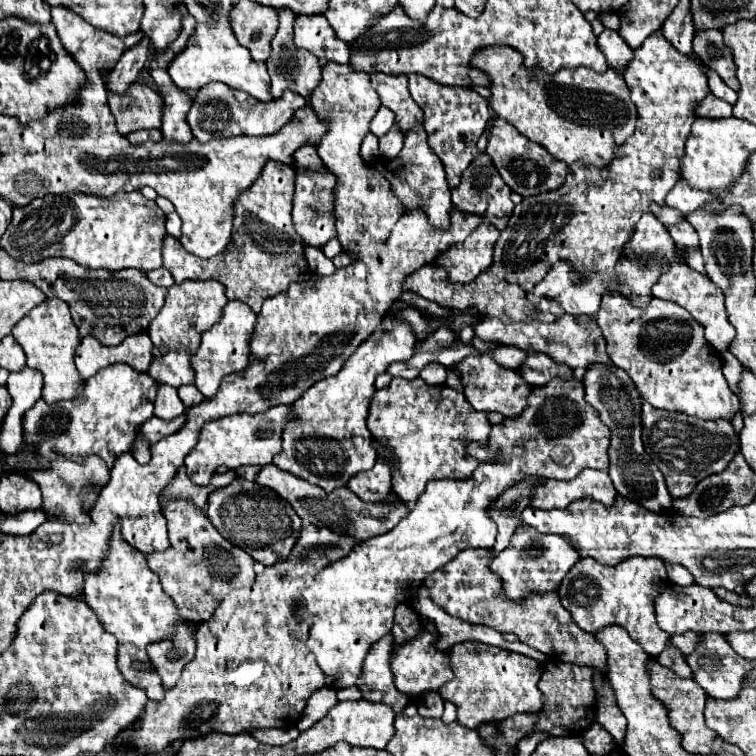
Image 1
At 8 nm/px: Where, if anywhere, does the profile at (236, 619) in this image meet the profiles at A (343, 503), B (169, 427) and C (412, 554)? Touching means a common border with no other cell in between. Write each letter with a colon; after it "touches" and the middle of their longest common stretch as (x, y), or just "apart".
A: touches (333, 529)
B: apart
C: touches (313, 580)

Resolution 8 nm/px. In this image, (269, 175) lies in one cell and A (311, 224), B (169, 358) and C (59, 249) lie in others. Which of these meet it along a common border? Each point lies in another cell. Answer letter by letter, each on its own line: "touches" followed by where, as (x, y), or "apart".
A: touches (291, 210)
B: touches (206, 279)
C: touches (161, 250)

